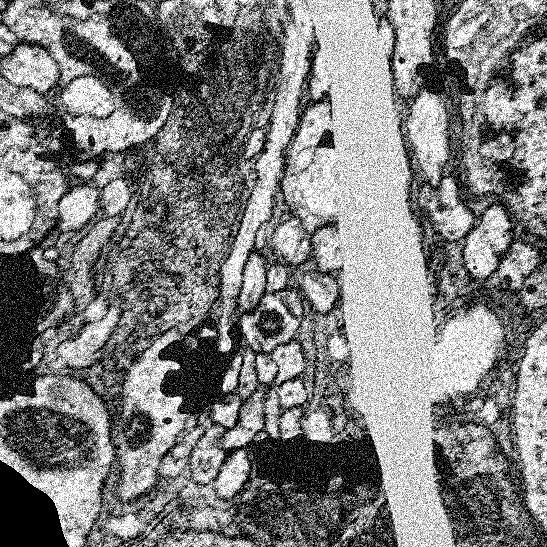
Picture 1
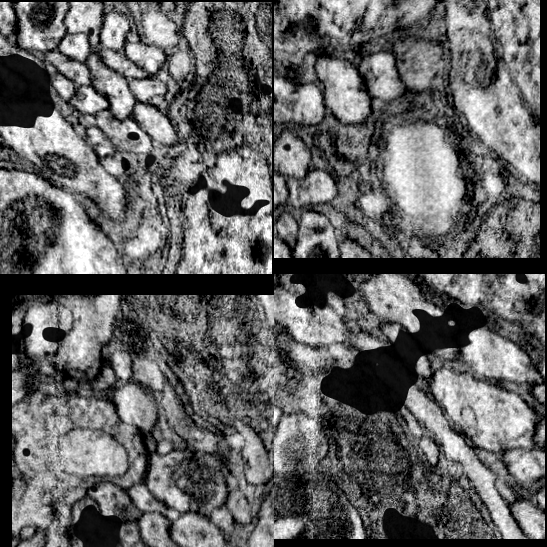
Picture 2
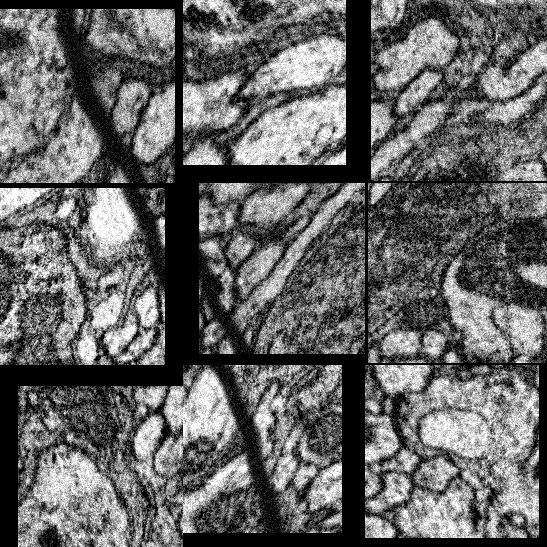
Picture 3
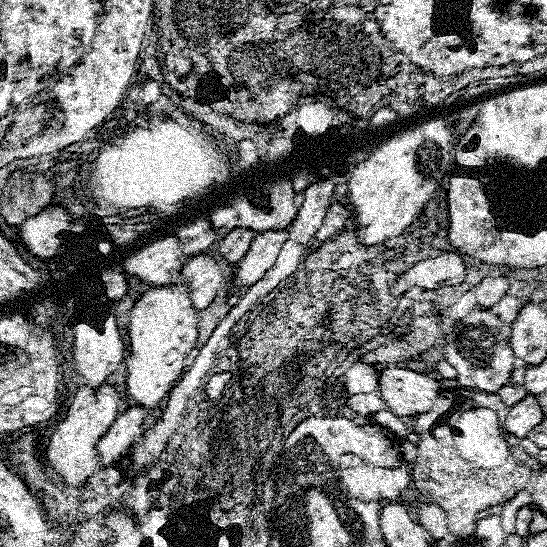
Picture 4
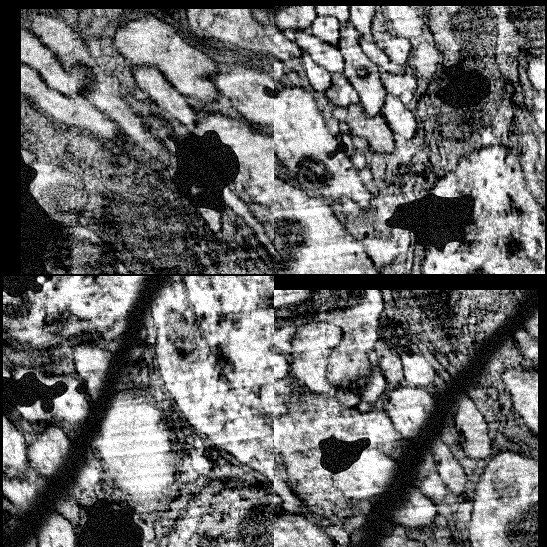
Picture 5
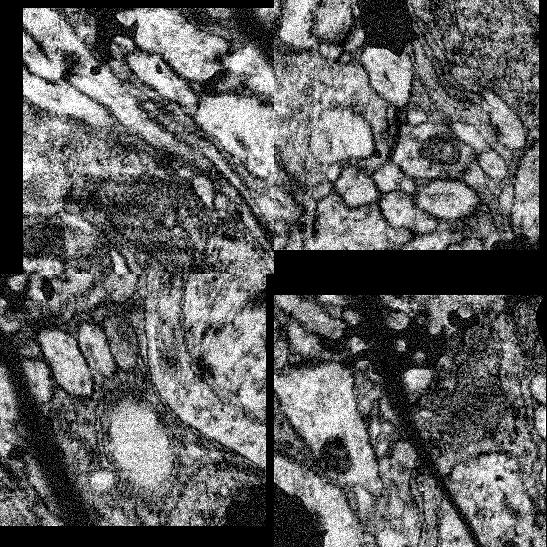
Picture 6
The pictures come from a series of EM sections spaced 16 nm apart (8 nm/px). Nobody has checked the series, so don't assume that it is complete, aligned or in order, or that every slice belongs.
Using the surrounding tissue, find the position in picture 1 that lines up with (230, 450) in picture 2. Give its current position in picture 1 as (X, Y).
(83, 311)

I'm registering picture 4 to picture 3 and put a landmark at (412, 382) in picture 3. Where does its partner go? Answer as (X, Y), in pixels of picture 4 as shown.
(421, 401)

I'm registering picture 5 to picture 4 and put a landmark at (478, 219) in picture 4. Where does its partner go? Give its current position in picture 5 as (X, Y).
(519, 486)

